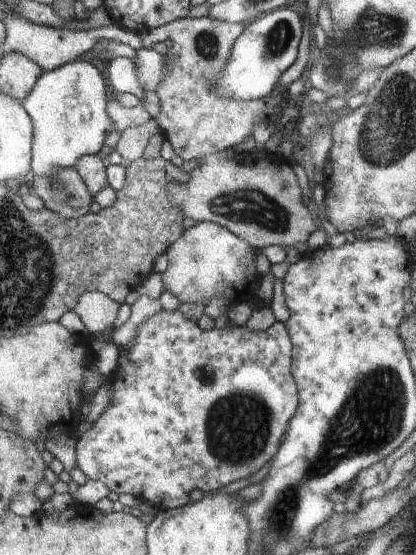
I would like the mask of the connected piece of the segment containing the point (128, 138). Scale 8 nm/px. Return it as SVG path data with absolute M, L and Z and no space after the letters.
M154 118L148 123L125 129L115 145L115 150L124 161L132 163L144 155L145 147L155 133L160 133L160 129Z

